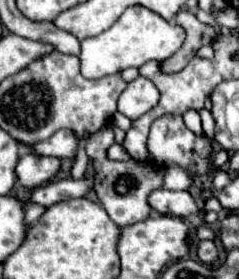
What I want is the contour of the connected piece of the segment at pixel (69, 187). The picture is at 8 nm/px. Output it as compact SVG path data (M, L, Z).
M65 178L65 180L49 182L45 186L33 188L27 204L39 204L43 208L49 208L49 206L53 206L57 202L67 202L67 200L85 196L91 190L91 186L93 186L91 178L87 178L87 180L85 178L81 178L81 180Z

